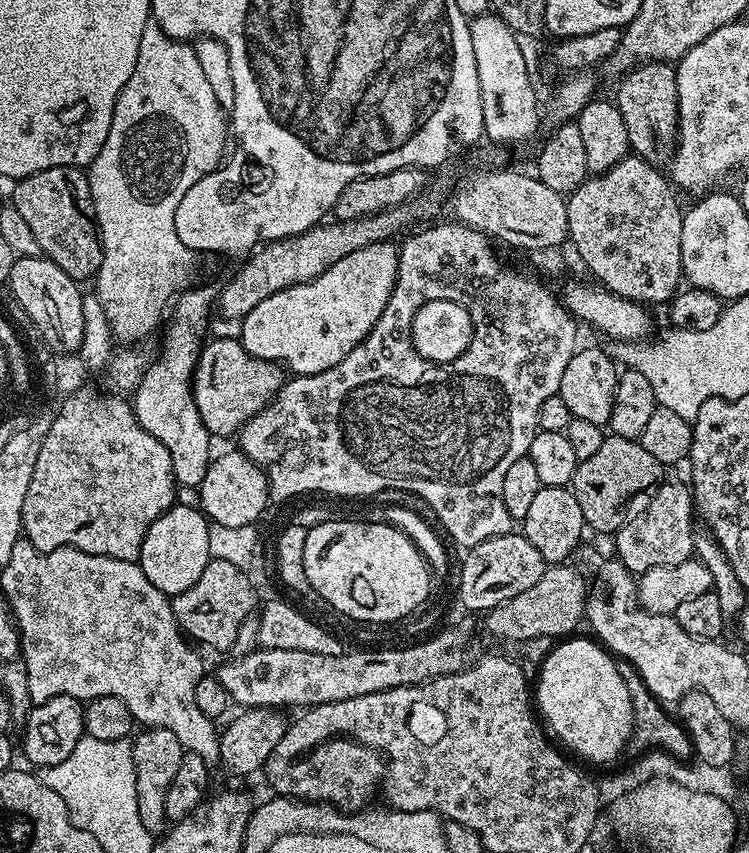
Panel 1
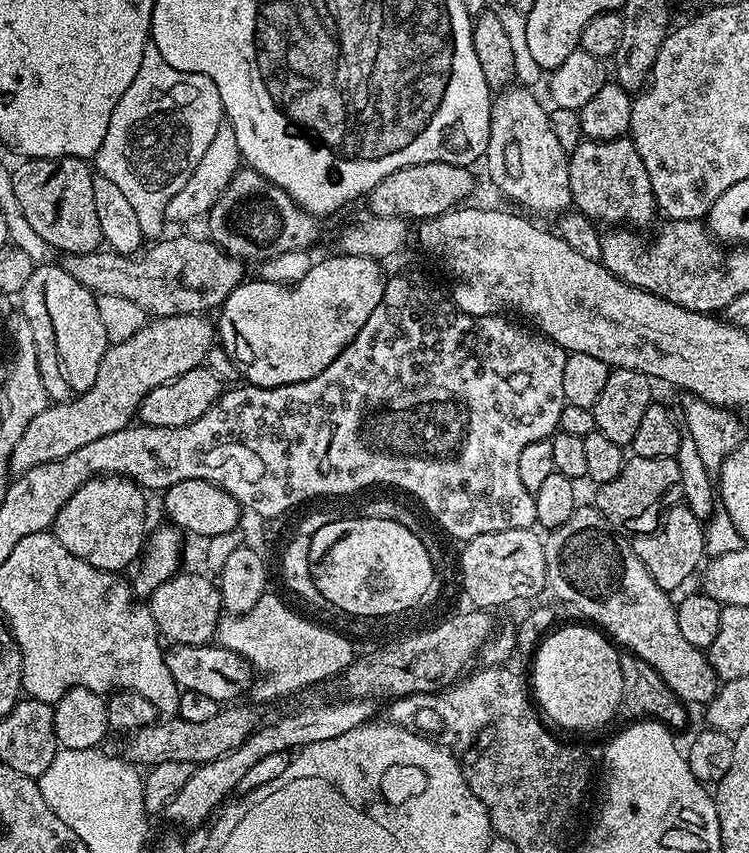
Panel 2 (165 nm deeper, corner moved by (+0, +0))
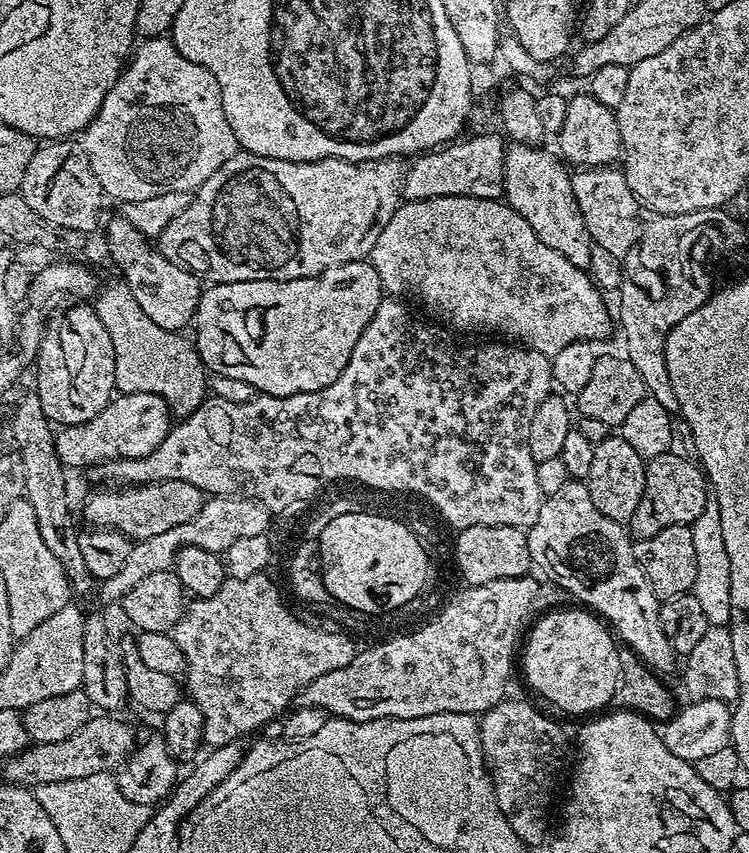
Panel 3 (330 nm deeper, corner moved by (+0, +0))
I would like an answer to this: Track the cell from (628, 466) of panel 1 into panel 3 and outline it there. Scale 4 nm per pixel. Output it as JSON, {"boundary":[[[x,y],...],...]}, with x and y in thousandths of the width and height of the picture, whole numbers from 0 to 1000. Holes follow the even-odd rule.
{"boundary":[[[903,528],[885,530],[864,540],[865,556],[860,584],[854,590],[850,607],[841,614],[845,630],[865,633],[873,626],[883,624],[888,614],[893,612],[924,617],[947,599],[945,567],[948,572],[948,563],[941,550],[933,543],[929,545],[927,540],[907,535],[905,530]]]}

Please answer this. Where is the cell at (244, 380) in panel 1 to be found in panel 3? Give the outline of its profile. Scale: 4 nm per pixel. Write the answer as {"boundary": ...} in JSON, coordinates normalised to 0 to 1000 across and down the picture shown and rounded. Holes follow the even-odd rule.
{"boundary":[[[168,460],[150,469],[113,497],[93,497],[75,506],[75,531],[87,550],[117,549],[144,539],[195,537],[232,501],[231,479],[222,467],[204,460]]]}

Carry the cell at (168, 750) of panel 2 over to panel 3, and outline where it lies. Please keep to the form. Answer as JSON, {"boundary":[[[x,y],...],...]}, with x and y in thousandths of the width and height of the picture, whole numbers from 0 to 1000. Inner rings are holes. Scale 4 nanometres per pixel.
{"boundary":[[[124,838],[123,843],[115,846],[115,851],[92,868],[71,872],[44,871],[4,897],[4,913],[12,919],[52,921],[67,917],[88,917],[99,912],[120,912],[120,907],[154,906],[184,877],[180,856],[155,839],[159,838]]]}

